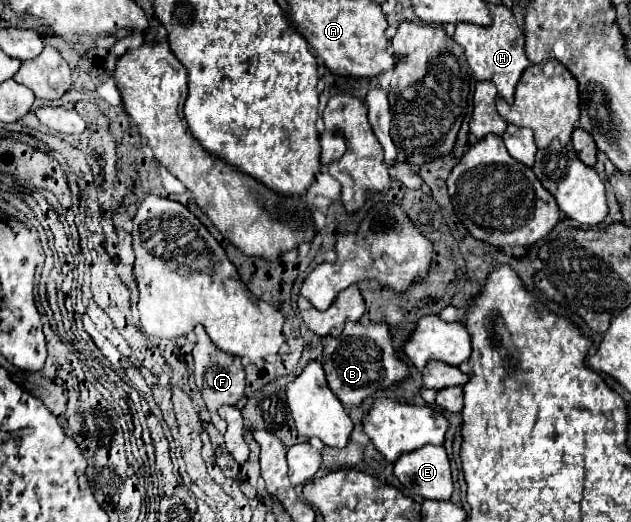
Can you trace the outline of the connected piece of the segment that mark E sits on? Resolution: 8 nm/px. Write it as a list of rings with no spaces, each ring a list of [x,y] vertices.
[[[424,445],[400,455],[394,463],[394,475],[408,491],[424,499],[448,501],[452,497],[450,461],[442,445]]]

